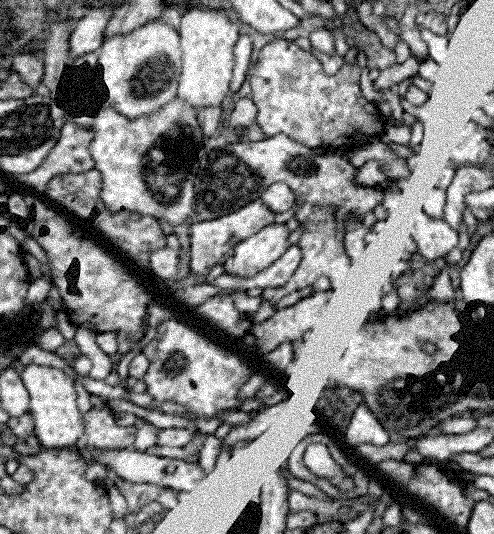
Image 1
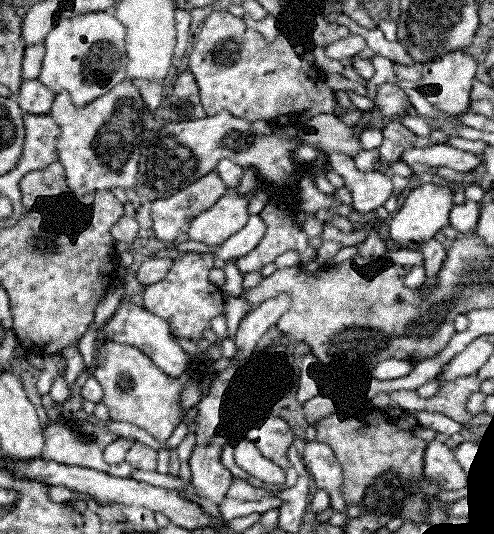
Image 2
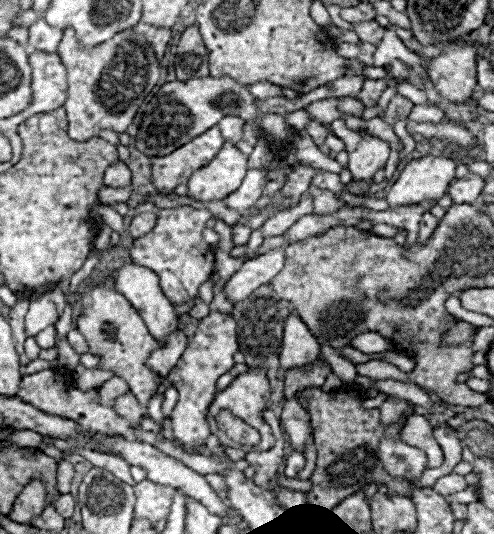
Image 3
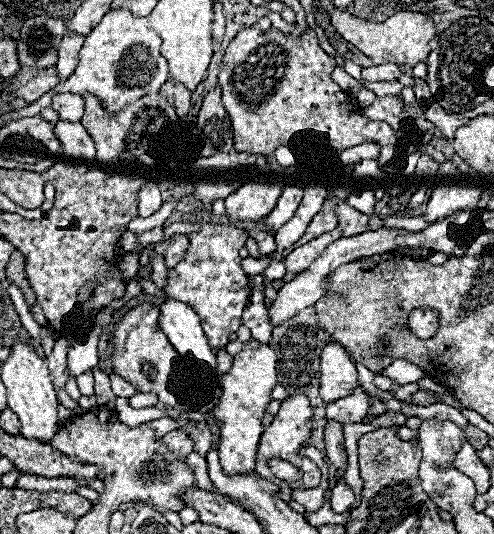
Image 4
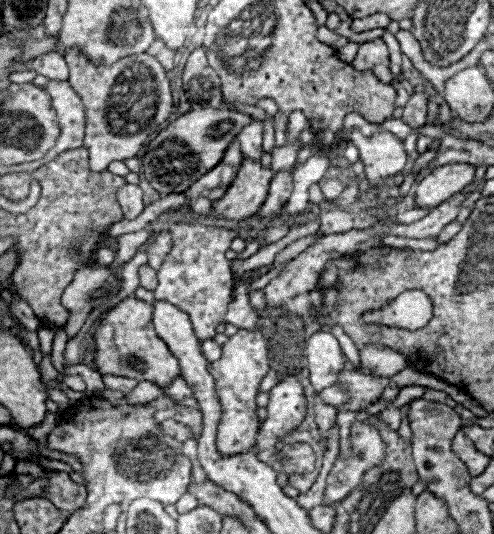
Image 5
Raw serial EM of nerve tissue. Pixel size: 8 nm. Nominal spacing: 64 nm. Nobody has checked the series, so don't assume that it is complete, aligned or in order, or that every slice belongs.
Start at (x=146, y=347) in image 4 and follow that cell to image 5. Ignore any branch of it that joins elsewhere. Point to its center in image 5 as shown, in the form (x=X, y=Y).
(x=125, y=345)

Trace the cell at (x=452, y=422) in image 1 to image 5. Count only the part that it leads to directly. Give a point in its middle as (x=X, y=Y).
(x=385, y=363)

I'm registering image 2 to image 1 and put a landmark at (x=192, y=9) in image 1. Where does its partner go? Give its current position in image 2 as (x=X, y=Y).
(x=129, y=1)

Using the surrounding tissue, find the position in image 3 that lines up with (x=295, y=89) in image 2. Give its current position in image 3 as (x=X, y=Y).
(x=301, y=54)

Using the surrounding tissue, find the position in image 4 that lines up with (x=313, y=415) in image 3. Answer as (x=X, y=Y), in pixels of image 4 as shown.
(x=356, y=447)

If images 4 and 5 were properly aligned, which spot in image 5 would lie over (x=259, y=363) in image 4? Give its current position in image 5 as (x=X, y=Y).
(x=250, y=354)

